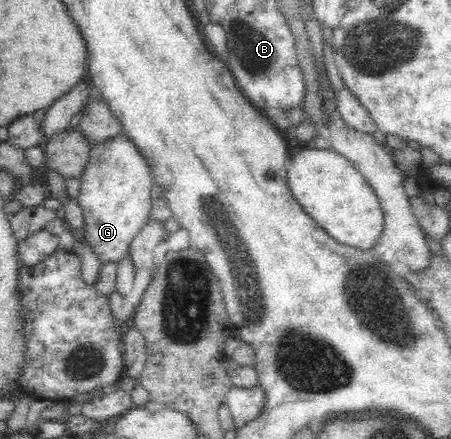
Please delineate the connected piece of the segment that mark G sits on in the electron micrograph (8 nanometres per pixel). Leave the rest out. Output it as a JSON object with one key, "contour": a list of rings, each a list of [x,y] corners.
{"contour":[[[124,133],[111,139],[95,143],[90,150],[90,159],[80,178],[79,206],[83,209],[85,225],[83,231],[87,245],[93,249],[101,264],[119,264],[123,255],[129,251],[130,243],[137,230],[145,223],[151,211],[152,174],[147,161],[138,148]]]}

